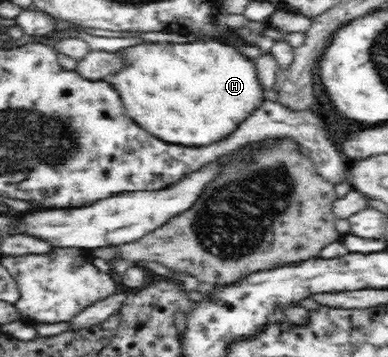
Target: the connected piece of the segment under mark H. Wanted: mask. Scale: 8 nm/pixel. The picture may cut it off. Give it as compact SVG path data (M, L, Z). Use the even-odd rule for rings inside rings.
M205 39L205 42L191 42L191 44L173 44L173 42L155 42L155 44L151 42L149 44L149 42L141 42L141 44L135 44L135 46L119 50L119 58L123 60L123 68L105 78L106 82L119 92L119 97L123 106L125 106L125 112L127 116L131 116L131 120L135 120L143 130L147 130L153 136L171 144L205 146L217 142L221 138L226 137L229 132L233 132L239 122L243 122L261 104L261 101L268 97L268 94L265 94L263 88L259 85L254 64L251 61L247 61L247 58L244 58L235 49L220 40Z

